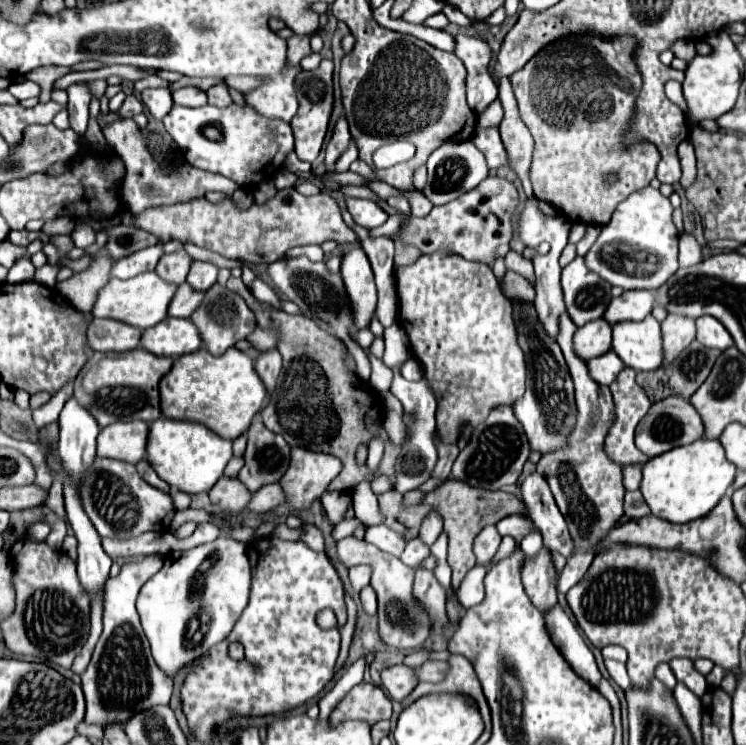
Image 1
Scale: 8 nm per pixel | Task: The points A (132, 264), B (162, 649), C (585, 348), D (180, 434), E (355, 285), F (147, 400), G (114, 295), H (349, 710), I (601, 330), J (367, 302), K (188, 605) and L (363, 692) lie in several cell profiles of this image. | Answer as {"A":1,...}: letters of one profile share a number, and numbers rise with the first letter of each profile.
{"A":1,"B":2,"C":3,"D":4,"E":5,"F":6,"G":7,"H":8,"I":3,"J":5,"K":2,"L":8}

